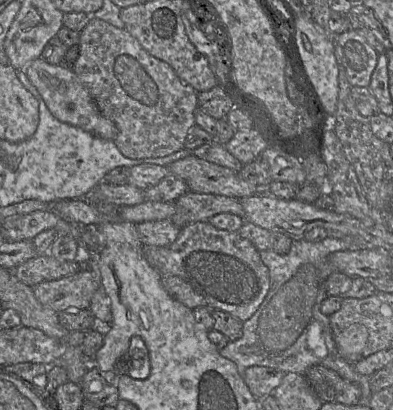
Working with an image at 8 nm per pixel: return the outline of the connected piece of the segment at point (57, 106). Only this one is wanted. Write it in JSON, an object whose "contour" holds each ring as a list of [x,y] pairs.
{"contour":[[[40,57],[29,63],[24,71],[39,91],[49,111],[59,121],[79,127],[103,139],[116,139],[117,127],[100,113],[89,91],[78,79],[72,67],[64,64],[52,65]]]}

